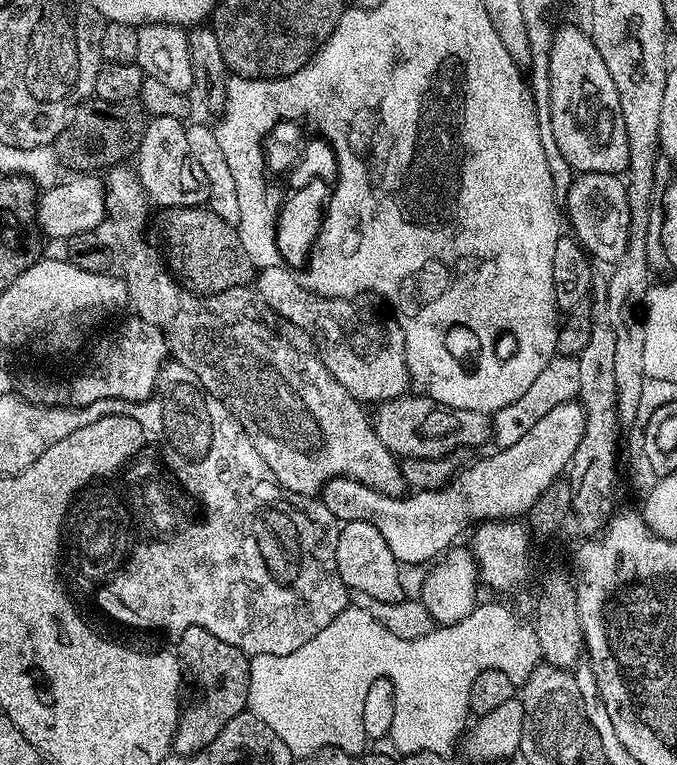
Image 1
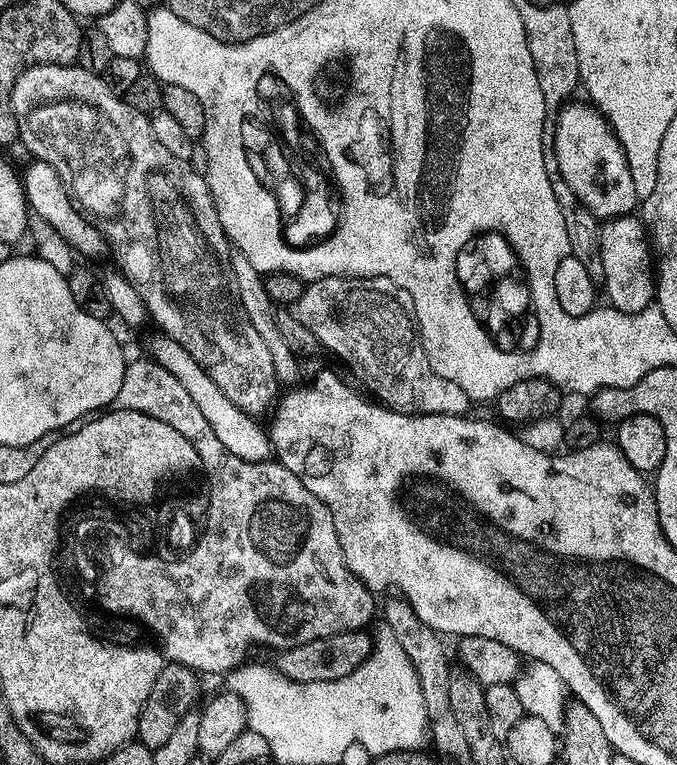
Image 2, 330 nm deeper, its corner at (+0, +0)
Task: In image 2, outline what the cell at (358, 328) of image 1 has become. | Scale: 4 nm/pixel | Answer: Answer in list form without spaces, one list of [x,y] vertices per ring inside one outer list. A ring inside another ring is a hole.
[[[347,276],[313,280],[290,311],[314,334],[317,345],[333,352],[379,403],[413,416],[465,415],[470,407],[466,390],[446,382],[430,366],[409,309],[372,284],[364,278]]]

